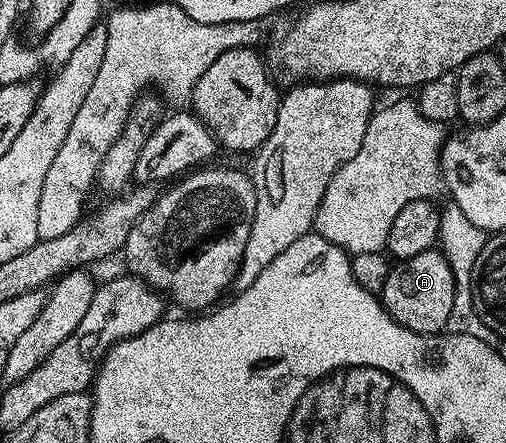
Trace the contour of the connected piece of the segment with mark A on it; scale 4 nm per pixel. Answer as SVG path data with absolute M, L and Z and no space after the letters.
M438 248L420 252L408 260L391 265L388 280L380 291L384 309L404 328L417 334L441 334L446 330L452 313L456 278L449 260Z

